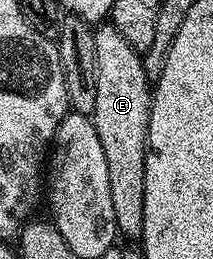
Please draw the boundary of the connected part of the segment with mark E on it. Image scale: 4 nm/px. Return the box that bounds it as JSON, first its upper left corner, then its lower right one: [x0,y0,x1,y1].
[92,21,151,241]

